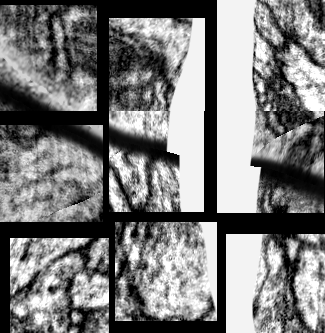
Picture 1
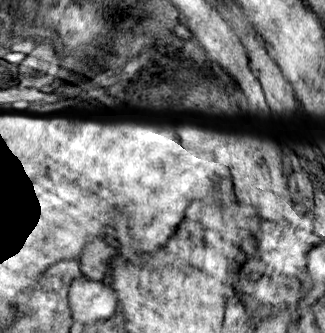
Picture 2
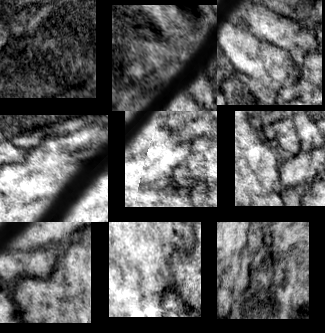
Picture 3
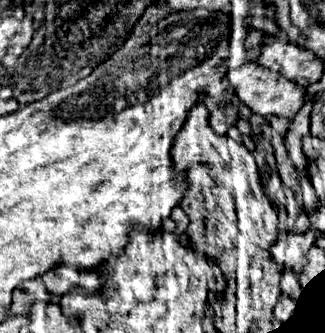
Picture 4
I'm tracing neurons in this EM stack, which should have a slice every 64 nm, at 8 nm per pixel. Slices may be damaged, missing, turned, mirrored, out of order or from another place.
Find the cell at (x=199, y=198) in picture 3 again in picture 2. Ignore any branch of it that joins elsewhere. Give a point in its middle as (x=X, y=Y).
(x=228, y=144)

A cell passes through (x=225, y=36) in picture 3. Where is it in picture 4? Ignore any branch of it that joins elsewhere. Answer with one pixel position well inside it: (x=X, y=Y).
(x=267, y=94)

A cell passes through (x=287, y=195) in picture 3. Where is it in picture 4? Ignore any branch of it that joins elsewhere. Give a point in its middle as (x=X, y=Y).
(x=288, y=284)

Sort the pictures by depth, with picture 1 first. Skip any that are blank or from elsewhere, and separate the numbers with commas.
1, 2, 4, 3

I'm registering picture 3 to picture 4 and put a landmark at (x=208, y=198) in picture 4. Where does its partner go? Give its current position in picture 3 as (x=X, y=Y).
(x=206, y=156)

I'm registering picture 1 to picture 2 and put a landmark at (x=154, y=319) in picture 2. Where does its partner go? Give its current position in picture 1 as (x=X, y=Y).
(x=152, y=281)

